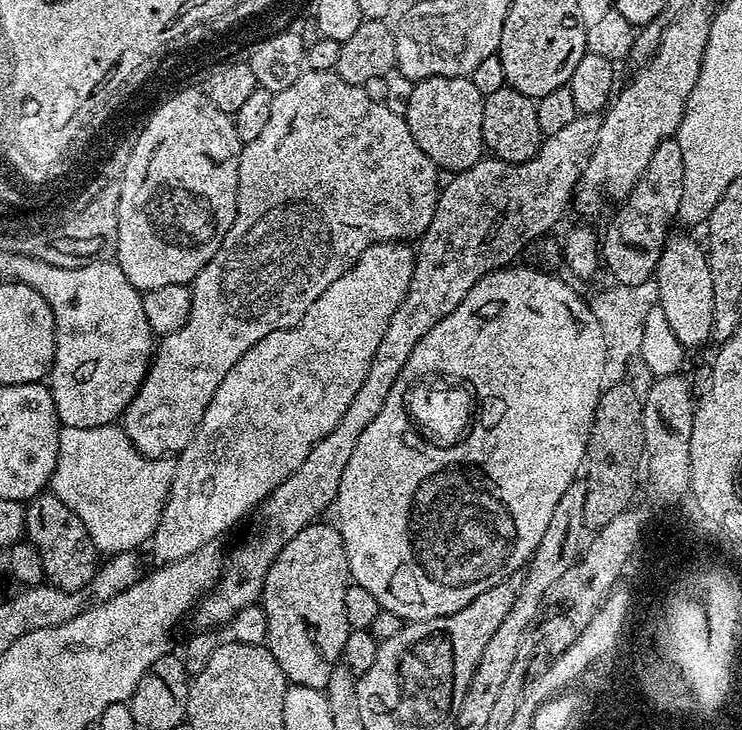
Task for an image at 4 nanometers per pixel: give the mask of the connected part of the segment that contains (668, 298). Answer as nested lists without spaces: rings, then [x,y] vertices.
[[[669,235],[662,250],[662,258],[658,258],[654,292],[666,313],[671,330],[686,350],[700,348],[708,339],[713,339],[716,327],[714,278],[708,265],[705,245],[701,241],[699,244],[688,236]]]

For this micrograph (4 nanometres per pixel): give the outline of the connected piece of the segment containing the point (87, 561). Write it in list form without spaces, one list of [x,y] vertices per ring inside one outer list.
[[[51,490],[39,492],[27,501],[24,509],[24,531],[26,540],[37,548],[47,583],[64,591],[77,591],[86,586],[96,574],[98,549],[90,538],[82,518],[66,506]]]

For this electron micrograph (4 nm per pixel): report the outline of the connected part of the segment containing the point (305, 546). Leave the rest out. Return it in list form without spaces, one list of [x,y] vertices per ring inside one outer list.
[[[317,522],[298,530],[286,546],[274,558],[274,566],[264,579],[262,607],[266,614],[268,636],[266,646],[270,654],[282,666],[282,674],[289,685],[307,688],[327,689],[332,672],[341,663],[344,647],[348,644],[349,626],[346,620],[346,590],[350,583],[348,555],[339,527],[332,528],[325,522]]]

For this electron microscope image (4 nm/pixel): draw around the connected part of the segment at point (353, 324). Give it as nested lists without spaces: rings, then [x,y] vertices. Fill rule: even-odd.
[[[387,242],[370,246],[338,282],[330,282],[330,286],[314,298],[314,306],[302,314],[295,326],[266,334],[266,338],[250,346],[250,350],[234,362],[230,374],[222,378],[222,386],[218,386],[210,406],[206,406],[196,437],[175,457],[176,477],[150,541],[157,565],[173,564],[186,558],[186,554],[194,554],[194,550],[206,546],[206,542],[219,541],[223,532],[230,531],[248,511],[251,513],[263,504],[287,476],[306,462],[306,454],[338,426],[354,394],[362,390],[362,382],[366,382],[366,374],[370,374],[370,362],[374,362],[374,354],[378,354],[378,345],[382,343],[382,334],[386,334],[394,310],[398,310],[408,293],[416,257],[406,245]]]

